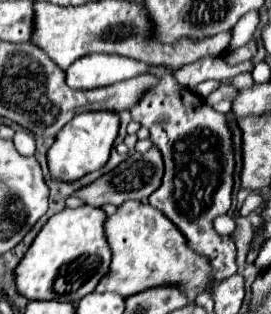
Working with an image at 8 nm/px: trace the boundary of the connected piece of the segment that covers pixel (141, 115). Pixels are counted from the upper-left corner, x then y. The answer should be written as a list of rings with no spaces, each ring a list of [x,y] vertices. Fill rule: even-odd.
[[[150,70],[154,76],[160,78],[160,84],[148,94],[142,96],[142,100],[130,110],[132,120],[140,122],[144,128],[150,130],[150,140],[156,144],[156,148],[162,152],[164,158],[164,178],[162,186],[150,194],[150,204],[168,216],[170,222],[176,224],[176,228],[186,236],[186,242],[196,254],[208,258],[212,274],[210,274],[210,286],[214,282],[220,282],[236,272],[236,246],[232,238],[222,238],[212,230],[212,220],[220,214],[226,214],[230,210],[230,194],[232,194],[232,172],[234,172],[234,156],[232,156],[232,142],[230,142],[230,130],[226,126],[224,114],[212,110],[202,98],[192,94],[190,90],[176,84],[176,80],[170,76],[168,70]]]

